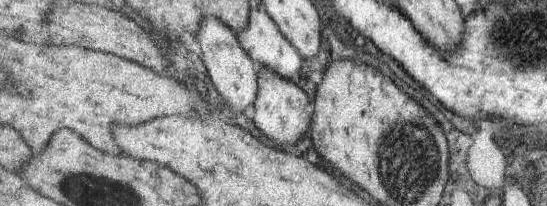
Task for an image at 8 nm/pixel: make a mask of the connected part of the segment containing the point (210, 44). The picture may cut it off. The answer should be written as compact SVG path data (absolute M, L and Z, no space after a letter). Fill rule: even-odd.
M207 17L207 21L203 21L203 29L199 29L199 31L201 31L198 43L201 60L214 87L234 113L247 111L251 105L254 105L257 93L259 93L258 64L247 53L238 34L233 29L229 29L223 21L219 21L215 17Z

